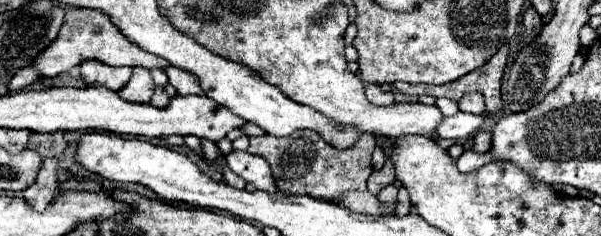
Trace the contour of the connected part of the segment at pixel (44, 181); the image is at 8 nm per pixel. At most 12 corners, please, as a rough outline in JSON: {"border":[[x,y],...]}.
{"border":[[46,157],[20,195],[44,209],[58,189],[58,157]]}

